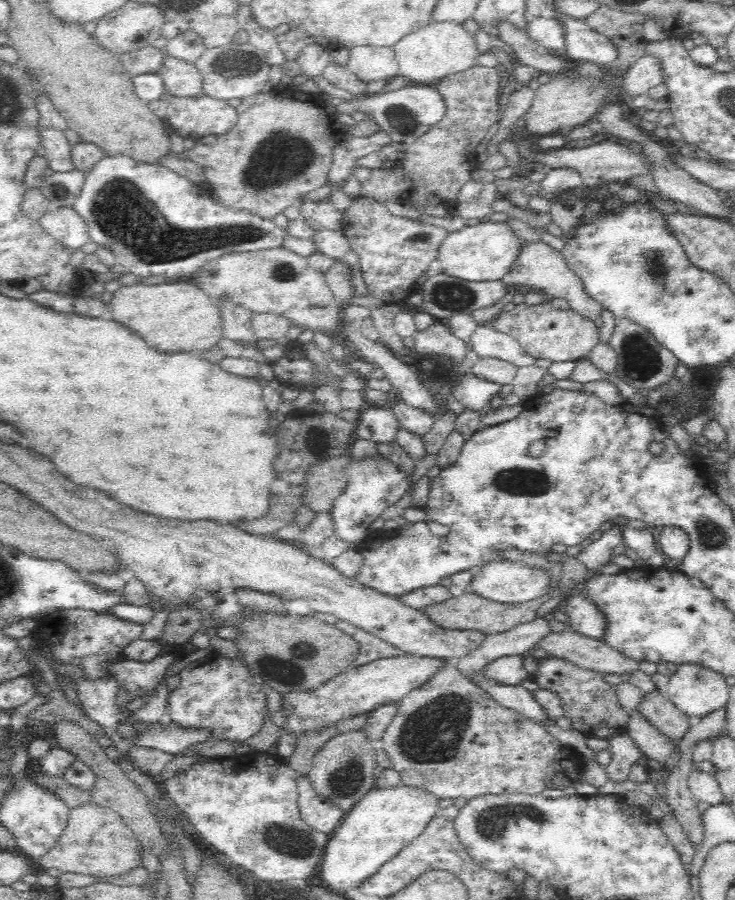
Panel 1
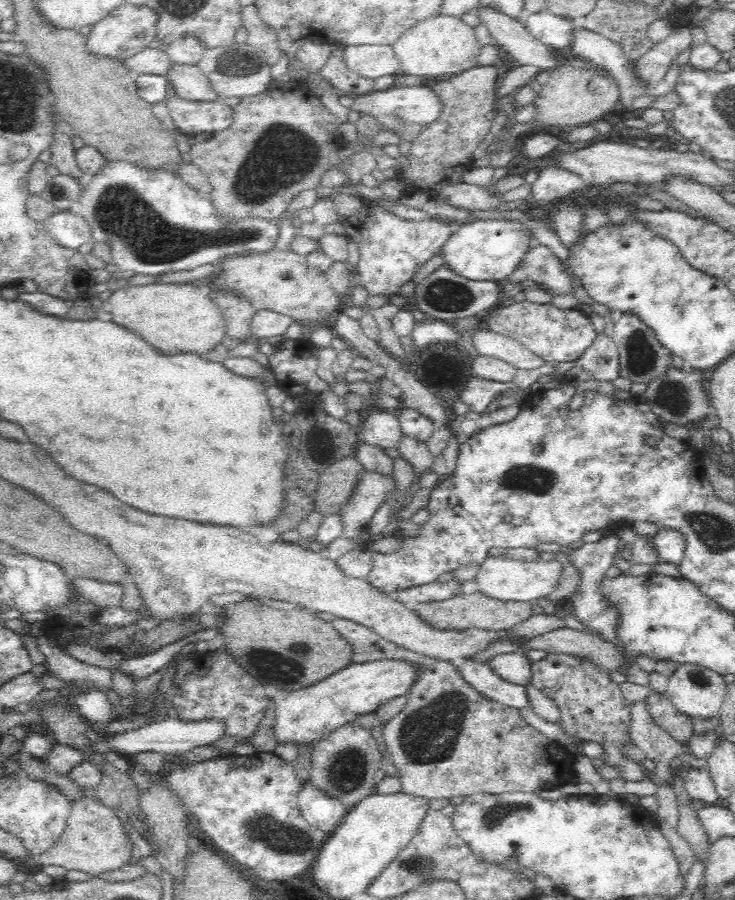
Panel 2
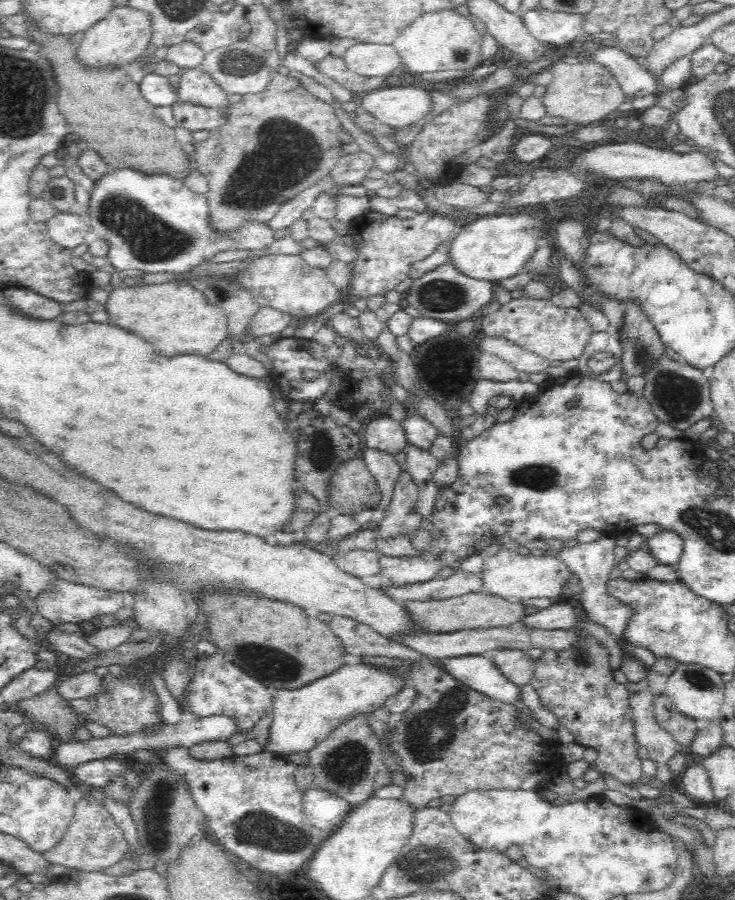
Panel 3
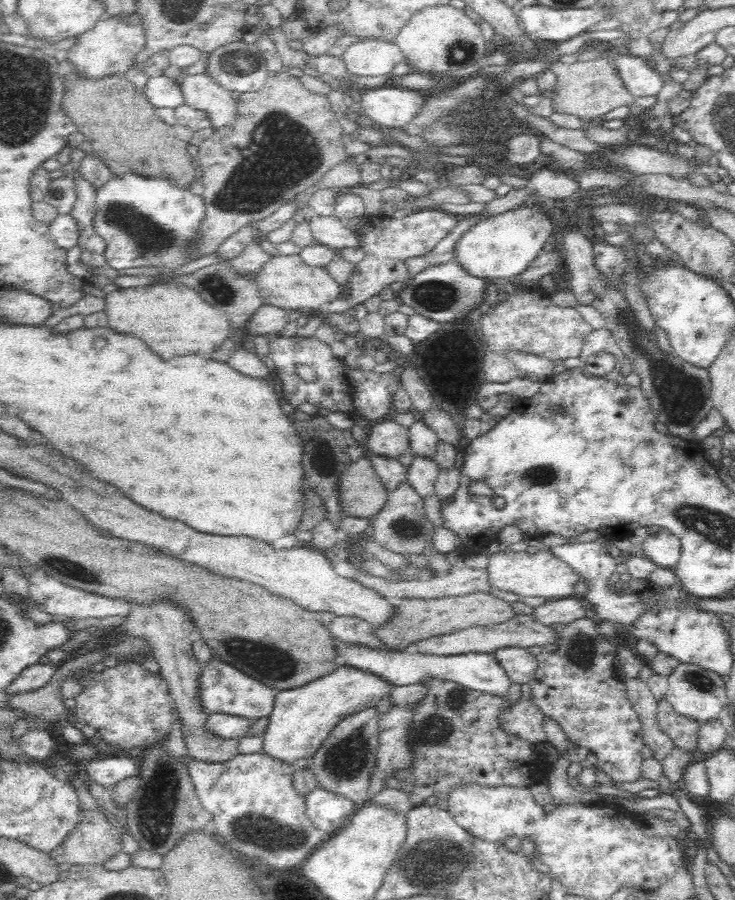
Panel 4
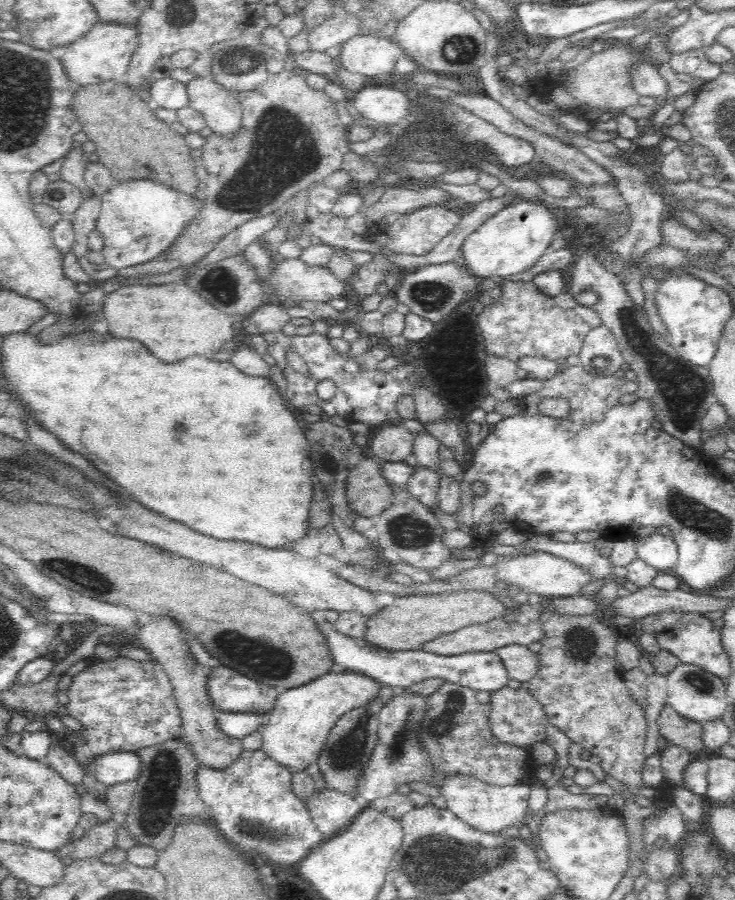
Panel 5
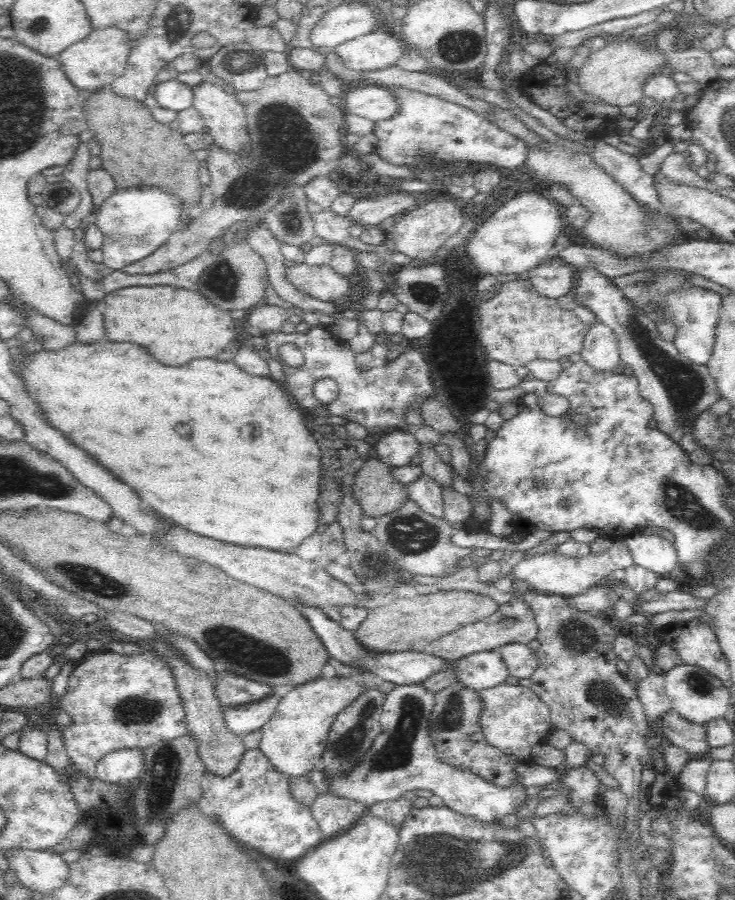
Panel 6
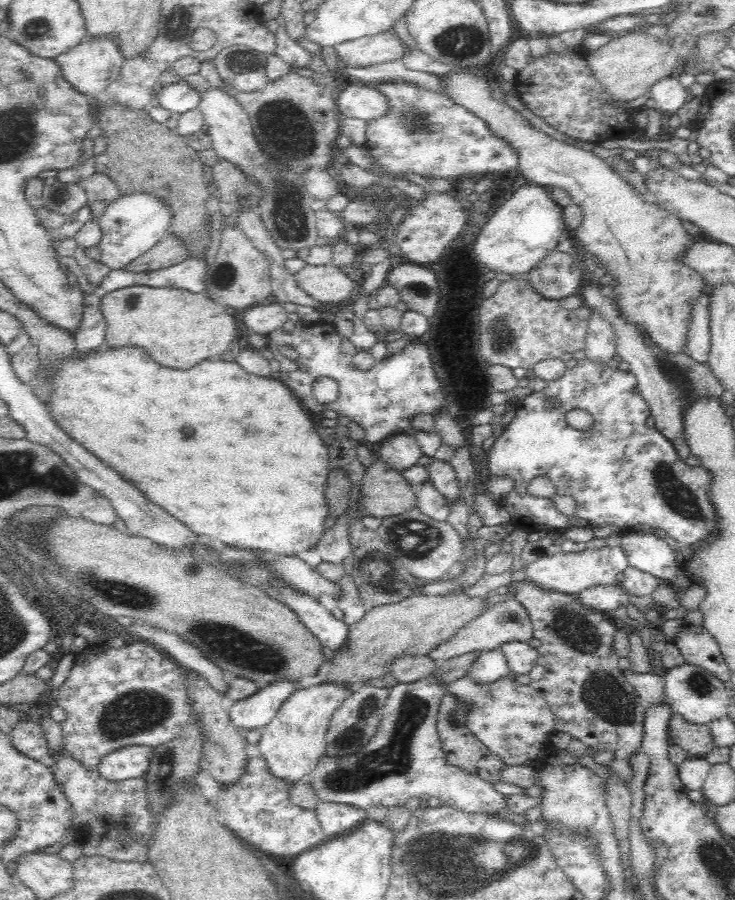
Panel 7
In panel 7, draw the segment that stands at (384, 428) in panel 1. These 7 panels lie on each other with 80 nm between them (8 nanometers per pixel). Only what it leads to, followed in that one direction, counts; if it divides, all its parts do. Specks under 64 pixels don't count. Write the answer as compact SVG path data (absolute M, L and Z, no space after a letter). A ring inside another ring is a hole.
M398 432L394 436L382 440L376 447L380 449L378 450L380 460L397 471L416 465L418 458L424 455L412 432L407 434Z

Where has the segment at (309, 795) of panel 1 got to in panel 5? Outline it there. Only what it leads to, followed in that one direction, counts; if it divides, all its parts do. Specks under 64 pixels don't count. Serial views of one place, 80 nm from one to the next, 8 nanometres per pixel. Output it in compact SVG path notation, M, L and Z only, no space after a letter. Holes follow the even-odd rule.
M326 788L314 791L305 803L324 841L330 840L332 834L346 830L363 809L363 803L358 799Z

